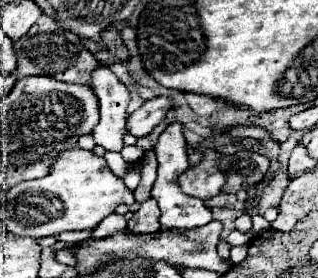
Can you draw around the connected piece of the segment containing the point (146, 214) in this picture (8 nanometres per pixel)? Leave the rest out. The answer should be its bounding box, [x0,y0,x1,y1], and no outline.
[128,199,160,233]

